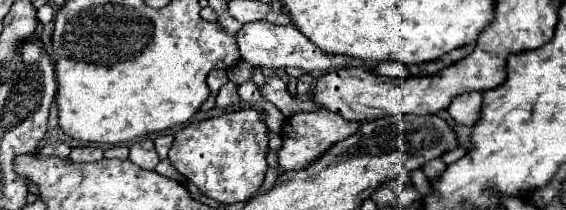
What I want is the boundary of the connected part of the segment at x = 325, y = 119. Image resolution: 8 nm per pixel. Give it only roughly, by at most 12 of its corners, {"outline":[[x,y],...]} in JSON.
{"outline":[[327,109],[285,119],[285,171],[305,169],[359,125]]}

